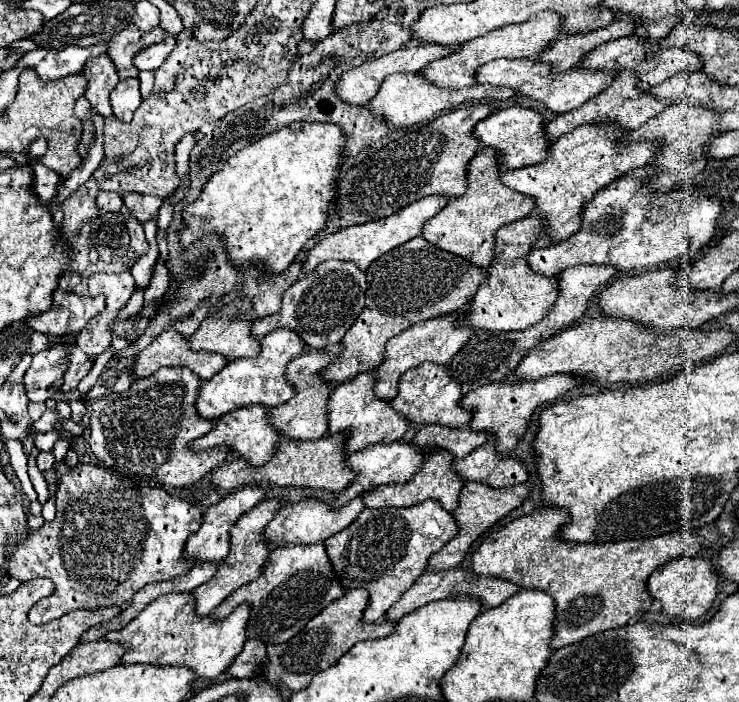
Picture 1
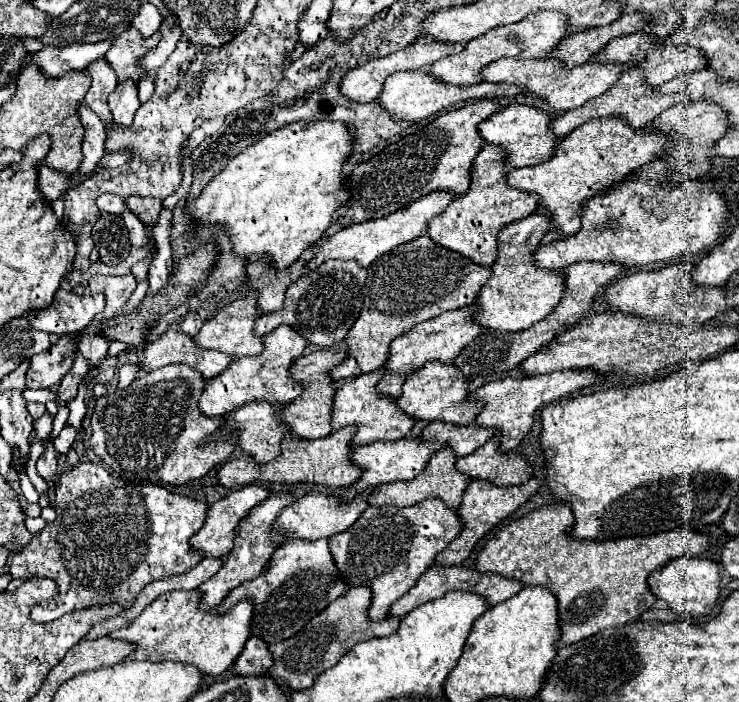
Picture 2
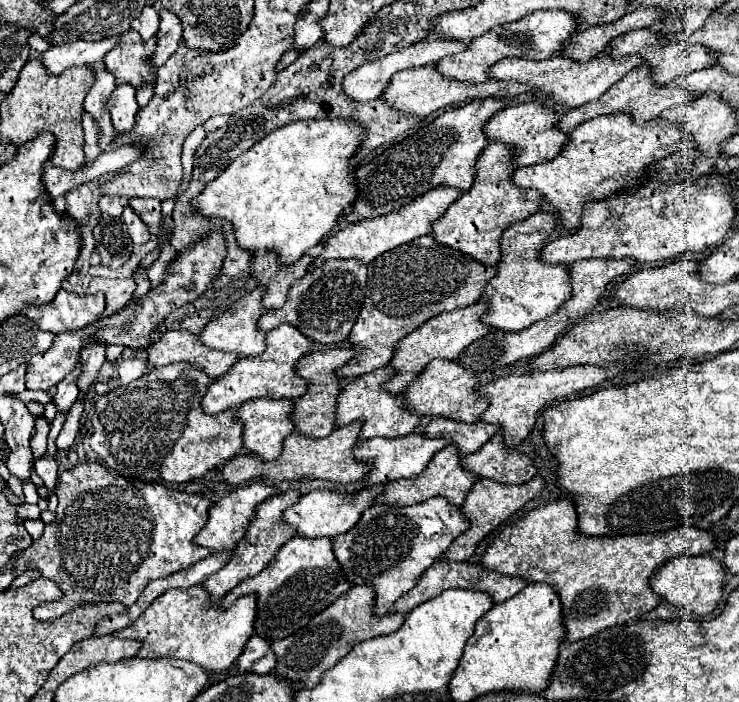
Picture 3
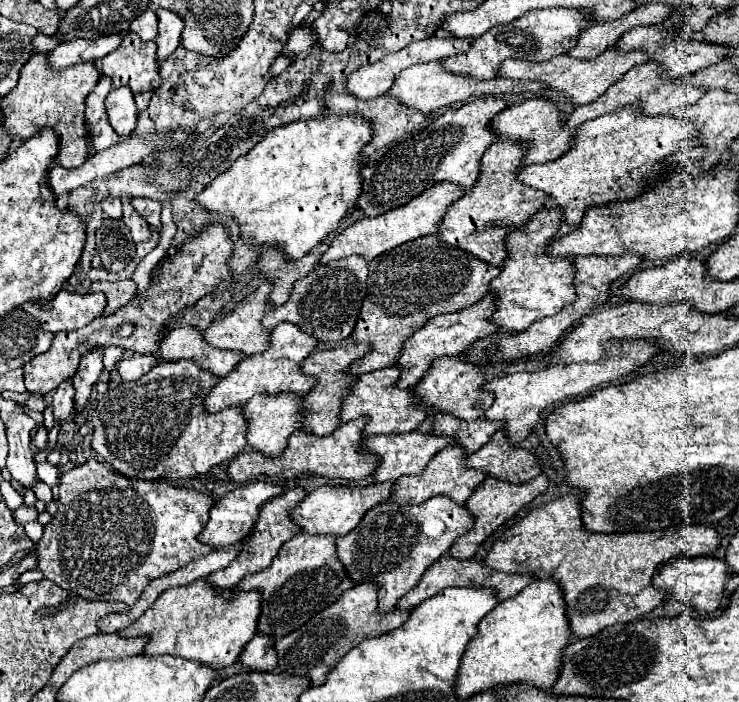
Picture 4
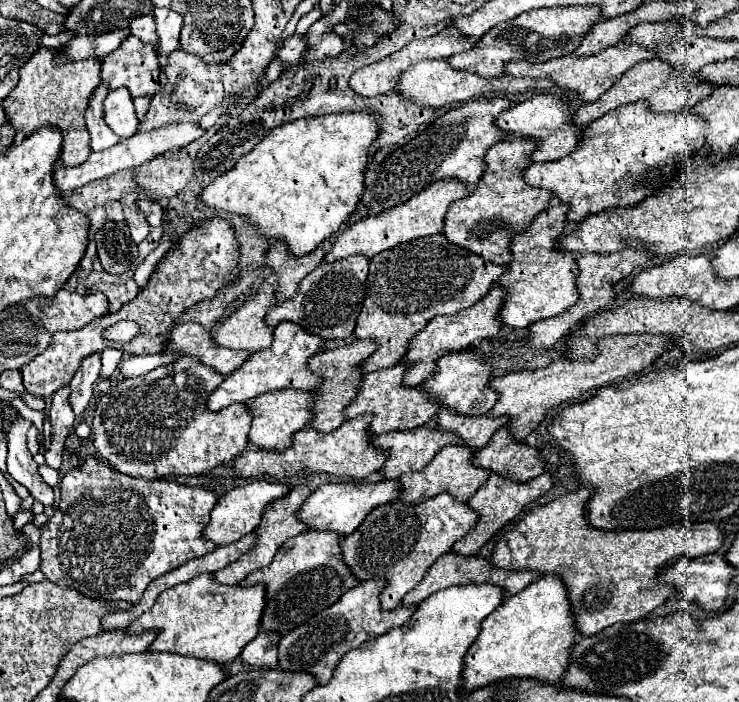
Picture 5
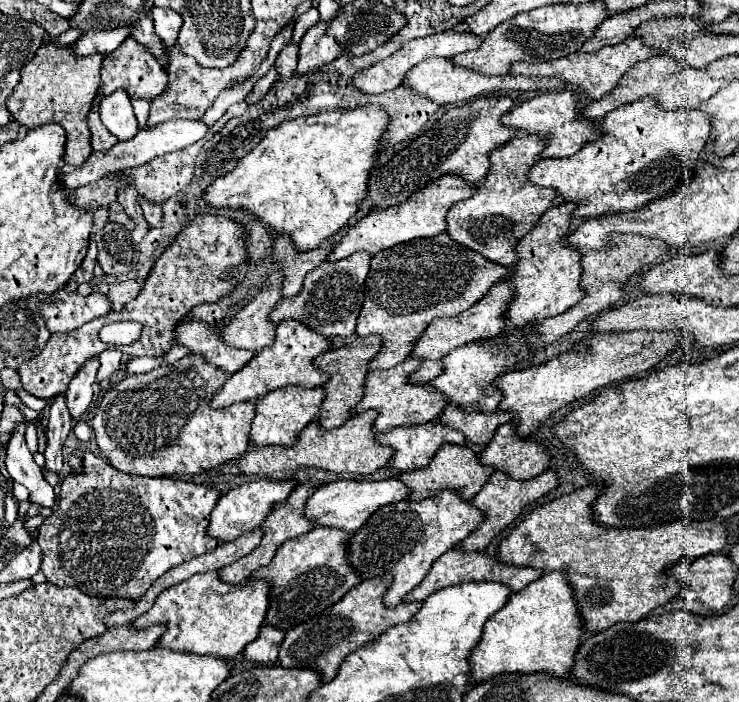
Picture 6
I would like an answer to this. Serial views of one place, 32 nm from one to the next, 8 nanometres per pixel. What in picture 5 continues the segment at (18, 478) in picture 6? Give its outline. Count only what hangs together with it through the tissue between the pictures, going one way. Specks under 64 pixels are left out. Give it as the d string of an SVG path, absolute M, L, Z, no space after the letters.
M18 418L12 420L12 426L8 430L8 474L28 488L32 498L44 506L54 504L54 490L42 480L38 474L38 464L34 462L28 446L26 446L26 432L32 426L30 420Z

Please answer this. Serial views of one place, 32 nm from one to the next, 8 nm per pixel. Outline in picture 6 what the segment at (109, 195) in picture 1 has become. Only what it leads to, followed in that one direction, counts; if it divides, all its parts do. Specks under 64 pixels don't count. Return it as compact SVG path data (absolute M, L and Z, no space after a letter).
M112 202L110 208L108 208L108 212L110 212L110 220L112 222L118 222L118 224L122 224L126 228L132 228L132 218L124 212L124 208L120 206L120 202Z

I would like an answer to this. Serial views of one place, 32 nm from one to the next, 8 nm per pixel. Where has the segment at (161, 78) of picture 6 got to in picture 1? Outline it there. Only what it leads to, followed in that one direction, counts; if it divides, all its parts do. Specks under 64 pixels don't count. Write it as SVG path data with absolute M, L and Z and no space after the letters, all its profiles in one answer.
M128 24L120 34L116 34L108 42L108 56L116 64L116 72L118 72L120 80L138 78L140 70L134 68L134 62L132 62L134 56L140 54L144 48L158 44L160 40L164 40L162 28L156 28L150 34L144 34L144 32L136 30L134 24Z

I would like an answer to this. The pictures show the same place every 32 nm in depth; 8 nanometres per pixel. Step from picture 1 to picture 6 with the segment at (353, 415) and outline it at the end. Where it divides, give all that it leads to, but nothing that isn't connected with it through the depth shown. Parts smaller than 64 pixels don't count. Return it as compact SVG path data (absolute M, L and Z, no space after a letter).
M408 358L404 364L390 368L390 370L372 370L366 378L366 392L362 402L354 408L354 414L360 414L368 408L378 410L378 418L374 422L374 430L376 432L384 432L390 430L394 426L412 426L412 424L422 424L422 422L430 422L434 418L440 416L440 412L448 406L448 400L444 400L444 396L440 396L440 392L436 392L434 388L428 388L428 384L410 384L408 376L412 372L418 370L420 366L420 358Z

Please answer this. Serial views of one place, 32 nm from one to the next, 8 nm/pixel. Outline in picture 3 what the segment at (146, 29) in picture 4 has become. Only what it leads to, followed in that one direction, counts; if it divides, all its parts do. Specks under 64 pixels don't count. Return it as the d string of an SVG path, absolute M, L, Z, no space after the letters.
M146 6L146 8L142 10L142 14L132 20L132 28L134 28L144 40L156 36L158 24L160 24L160 16L158 16L158 12L156 12L152 6Z

